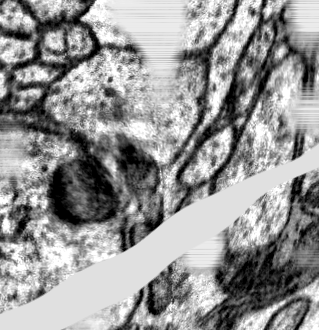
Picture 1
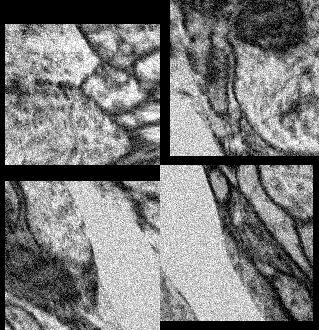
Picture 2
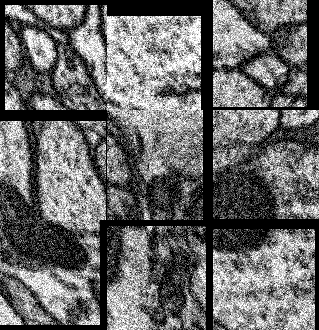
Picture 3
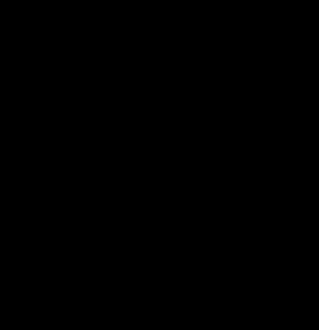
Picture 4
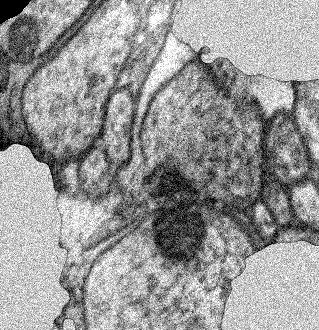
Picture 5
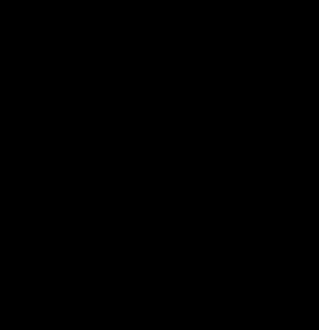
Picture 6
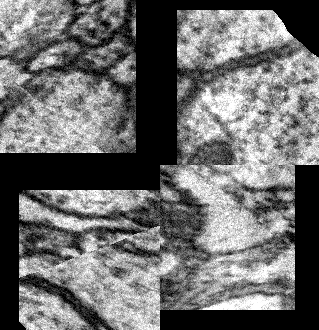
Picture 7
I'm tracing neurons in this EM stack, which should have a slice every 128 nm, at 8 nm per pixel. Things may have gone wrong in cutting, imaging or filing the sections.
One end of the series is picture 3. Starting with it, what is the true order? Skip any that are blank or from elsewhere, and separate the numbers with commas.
3, 2, 1, 5, 7

